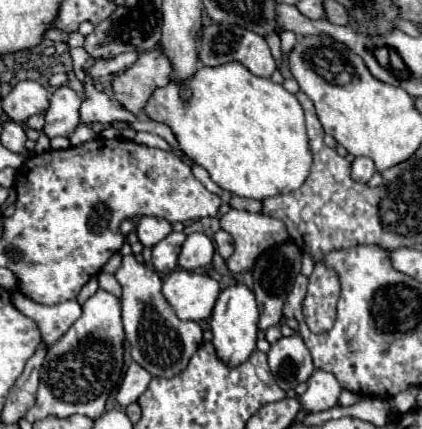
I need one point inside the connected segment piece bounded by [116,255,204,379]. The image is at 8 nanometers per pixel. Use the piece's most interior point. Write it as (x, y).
(161, 343)

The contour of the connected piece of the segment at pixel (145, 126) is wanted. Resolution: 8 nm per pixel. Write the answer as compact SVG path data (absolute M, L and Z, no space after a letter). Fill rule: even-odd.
M143 118L137 120L135 123L130 124L129 127L131 129L134 129L136 132L147 131L153 134L158 134L159 136L163 137L170 144L171 147L178 147L178 142L171 129L163 123Z

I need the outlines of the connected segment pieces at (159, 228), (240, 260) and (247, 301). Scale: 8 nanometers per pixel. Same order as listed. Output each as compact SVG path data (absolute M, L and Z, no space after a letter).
M140 217L138 221L138 227L136 227L136 233L138 233L138 239L144 247L154 247L158 241L162 241L168 233L172 231L170 223L164 221L164 219L158 219L158 217Z
M230 209L230 213L220 217L220 225L224 231L228 231L234 237L234 255L226 261L226 267L230 269L230 273L244 273L248 269L254 267L256 259L260 253L264 253L266 249L274 247L274 245L282 245L290 239L286 225L280 219L274 219L270 215L264 213L250 213L250 211L238 211L238 209Z
M232 285L224 289L214 305L212 317L210 317L210 329L212 329L212 345L216 349L216 355L222 363L228 367L238 367L256 351L256 331L258 331L258 307L254 293L246 285Z

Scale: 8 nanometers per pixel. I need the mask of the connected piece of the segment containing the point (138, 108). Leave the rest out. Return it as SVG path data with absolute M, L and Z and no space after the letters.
M158 49L140 53L132 67L116 73L112 81L114 99L120 101L126 111L140 115L152 93L168 85L168 77L170 63Z

